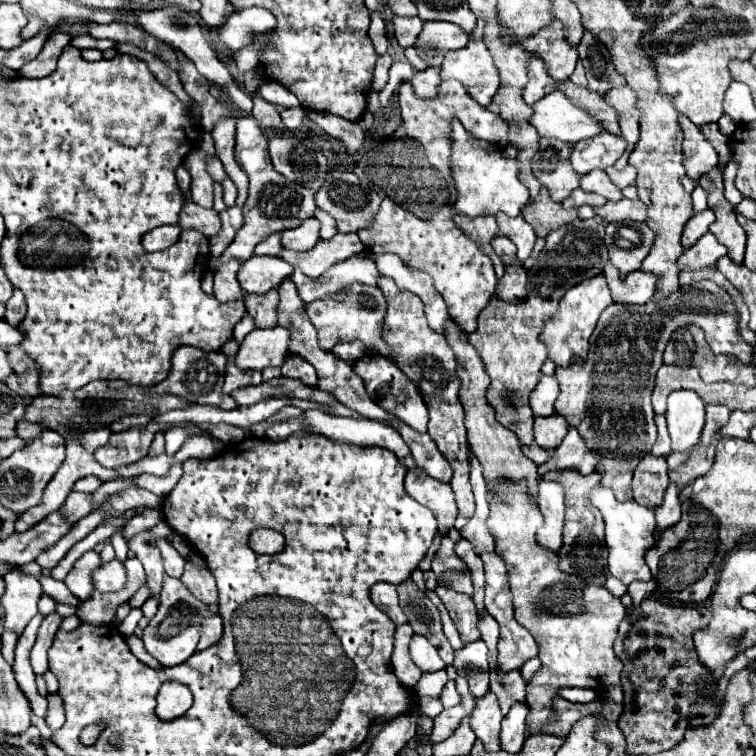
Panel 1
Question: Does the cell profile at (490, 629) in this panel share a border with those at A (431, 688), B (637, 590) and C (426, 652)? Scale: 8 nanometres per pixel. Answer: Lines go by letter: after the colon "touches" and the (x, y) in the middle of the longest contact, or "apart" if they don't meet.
A: apart
B: apart
C: apart

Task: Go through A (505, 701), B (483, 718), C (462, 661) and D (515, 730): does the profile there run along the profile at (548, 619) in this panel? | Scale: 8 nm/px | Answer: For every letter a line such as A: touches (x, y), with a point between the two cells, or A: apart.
A: touches (527, 691)
B: apart
C: apart
D: touches (527, 716)

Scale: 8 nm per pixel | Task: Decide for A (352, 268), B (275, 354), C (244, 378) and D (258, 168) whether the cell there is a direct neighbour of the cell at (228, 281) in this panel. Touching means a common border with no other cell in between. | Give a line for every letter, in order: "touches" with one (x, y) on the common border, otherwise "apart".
A: apart
B: apart
C: apart
D: touches (227, 262)

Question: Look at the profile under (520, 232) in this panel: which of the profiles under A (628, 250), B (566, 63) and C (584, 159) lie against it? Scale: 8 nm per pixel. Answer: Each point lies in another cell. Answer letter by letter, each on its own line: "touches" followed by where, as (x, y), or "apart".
A: apart
B: apart
C: apart

